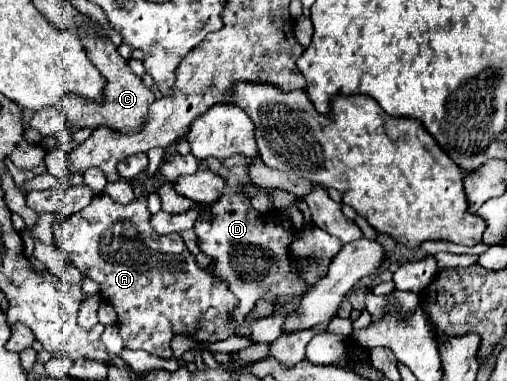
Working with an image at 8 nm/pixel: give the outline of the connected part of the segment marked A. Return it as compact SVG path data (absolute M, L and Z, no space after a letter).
M100 193L92 199L88 207L68 217L62 225L54 221L54 239L58 251L72 261L72 265L86 273L86 277L94 279L100 285L100 295L116 309L118 313L118 329L124 339L124 347L142 349L152 355L170 359L172 349L170 341L178 333L192 335L198 341L224 341L232 335L230 311L236 305L236 297L230 293L226 283L214 283L214 277L200 269L186 249L182 237L178 233L158 235L150 225L150 211L146 207L146 197L140 195L136 201L122 205L112 201L106 193Z

